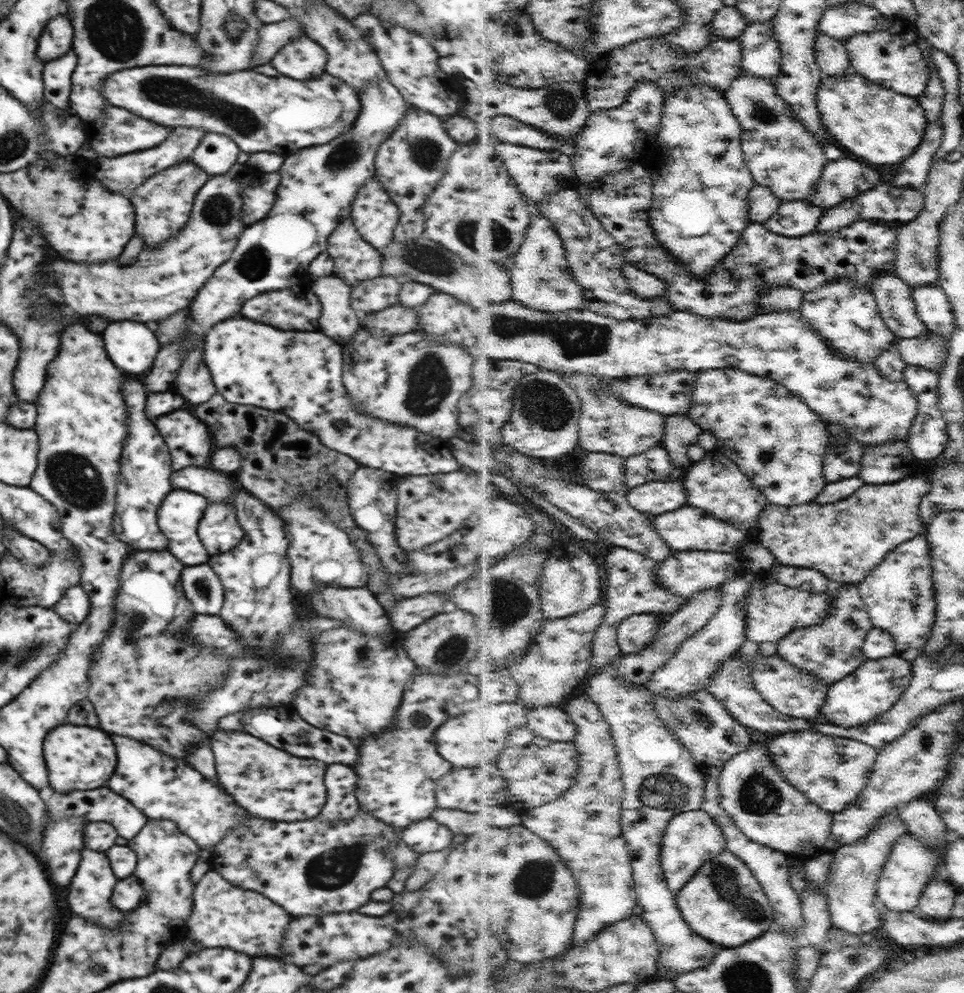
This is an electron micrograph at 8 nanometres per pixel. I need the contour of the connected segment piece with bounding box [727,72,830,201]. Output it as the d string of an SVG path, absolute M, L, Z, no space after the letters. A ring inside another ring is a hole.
M742 72L734 81L733 88L727 92L727 97L745 130L743 149L757 184L770 186L783 201L810 200L815 190L819 188L819 182L825 175L825 168L829 165L828 146L825 142L822 142L815 132L803 123L792 105L778 92L778 87L772 78L758 78Z

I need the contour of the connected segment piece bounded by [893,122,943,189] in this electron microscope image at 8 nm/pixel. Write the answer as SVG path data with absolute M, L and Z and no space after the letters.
M943 122L942 127L936 123L929 123L923 145L909 160L903 162L893 184L900 188L923 188L927 183L930 169L933 167L934 153L941 145L942 139Z

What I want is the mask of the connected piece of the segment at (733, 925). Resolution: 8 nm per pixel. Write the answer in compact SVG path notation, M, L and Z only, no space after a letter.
M729 849L714 861L707 862L678 895L686 920L704 938L723 948L740 948L756 941L775 928L777 914L750 865Z

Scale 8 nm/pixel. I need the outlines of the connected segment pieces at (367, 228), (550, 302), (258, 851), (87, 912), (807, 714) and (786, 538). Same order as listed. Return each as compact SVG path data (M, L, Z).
M375 176L360 186L351 202L350 218L374 249L381 250L392 242L400 215L398 205Z
M542 214L533 217L533 224L529 228L529 234L524 242L524 246L518 253L514 265L510 266L514 278L514 293L513 300L518 303L524 303L526 306L545 311L548 313L566 313L570 310L584 309L586 307L586 293L583 286L578 283L576 276L570 268L569 256L564 243L564 239L555 224Z
M361 808L358 809L356 816L353 819L347 821L325 821L322 817L309 818L303 821L275 821L260 817L248 817L241 825L237 826L237 829L226 833L216 847L216 853L211 856L211 869L218 874L221 874L228 882L231 882L234 886L243 888L244 890L253 890L269 898L272 902L278 903L288 914L293 917L301 916L322 916L336 913L347 913L358 910L362 905L365 905L371 900L371 894L374 890L386 887L388 881L393 877L395 873L395 862L388 858L386 854L386 846L391 842L397 842L401 839L400 829L387 825L374 816L368 814Z
M88 848L82 851L82 858L77 868L72 882L70 882L70 892L68 892L68 904L72 912L90 922L96 922L105 928L118 928L121 922L125 921L127 914L116 908L111 903L113 888L119 881L111 869L109 859L106 854Z
M760 653L753 664L753 677L755 685L761 691L766 700L779 711L788 716L797 718L816 718L823 713L828 702L832 684L824 682L817 674L808 670L802 670L788 662L782 655L764 656Z
M919 473L892 486L866 483L862 490L850 498L827 505L812 501L805 505L780 506L771 502L762 514L759 539L782 564L824 571L834 584L860 584L894 549L904 545L906 541L913 541L917 536L926 534L927 527L922 522L921 506L925 494L928 494L931 488L932 478Z

